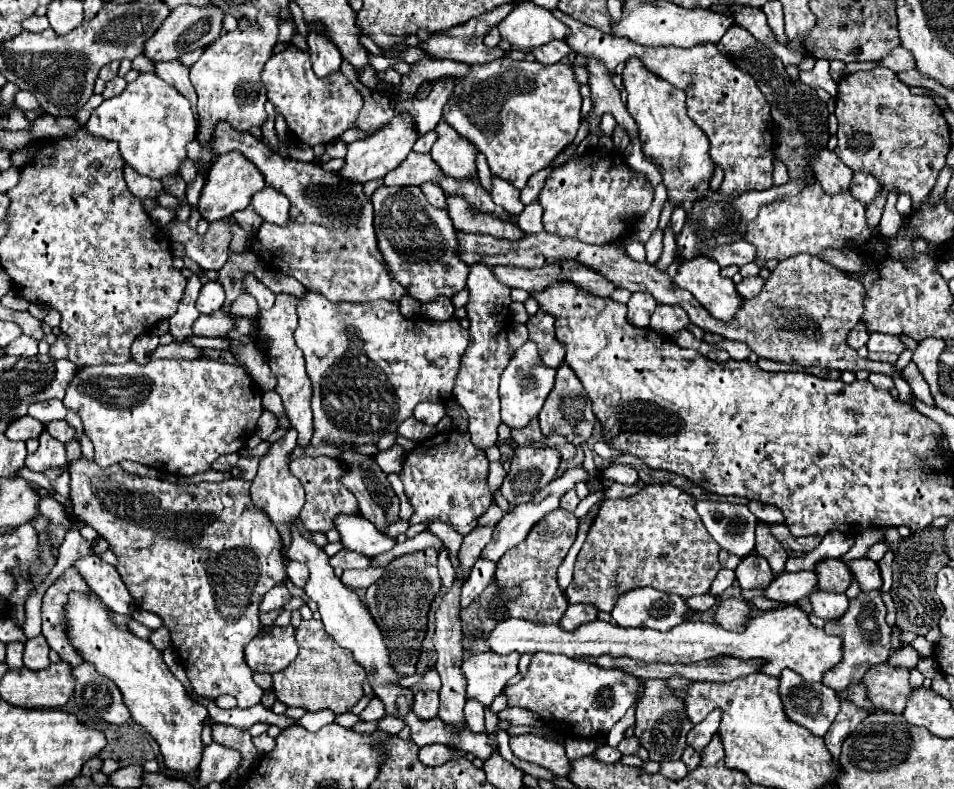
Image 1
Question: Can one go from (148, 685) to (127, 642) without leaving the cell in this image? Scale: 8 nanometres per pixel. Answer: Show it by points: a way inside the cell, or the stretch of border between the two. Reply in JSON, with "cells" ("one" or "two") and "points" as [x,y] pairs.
{"cells":"one","points":[[134,677]]}

